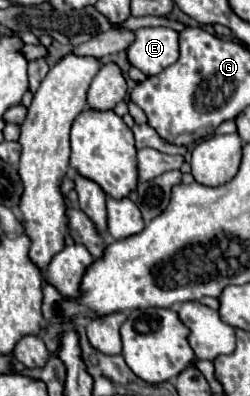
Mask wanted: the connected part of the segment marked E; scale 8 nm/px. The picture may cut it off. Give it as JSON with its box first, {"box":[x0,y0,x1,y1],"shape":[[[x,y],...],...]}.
{"box":[126,27,178,75],"shape":[[[142,27],[134,31],[134,41],[130,43],[130,47],[126,49],[128,53],[128,61],[138,67],[142,73],[146,75],[156,75],[162,69],[174,65],[178,61],[178,33],[174,29],[166,29],[166,27]]]}

